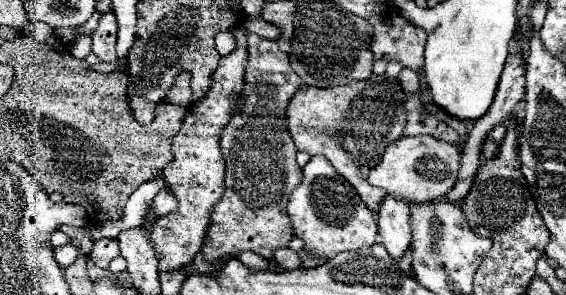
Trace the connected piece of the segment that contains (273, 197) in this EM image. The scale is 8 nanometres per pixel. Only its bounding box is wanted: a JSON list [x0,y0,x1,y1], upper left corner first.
[201,35,303,265]

